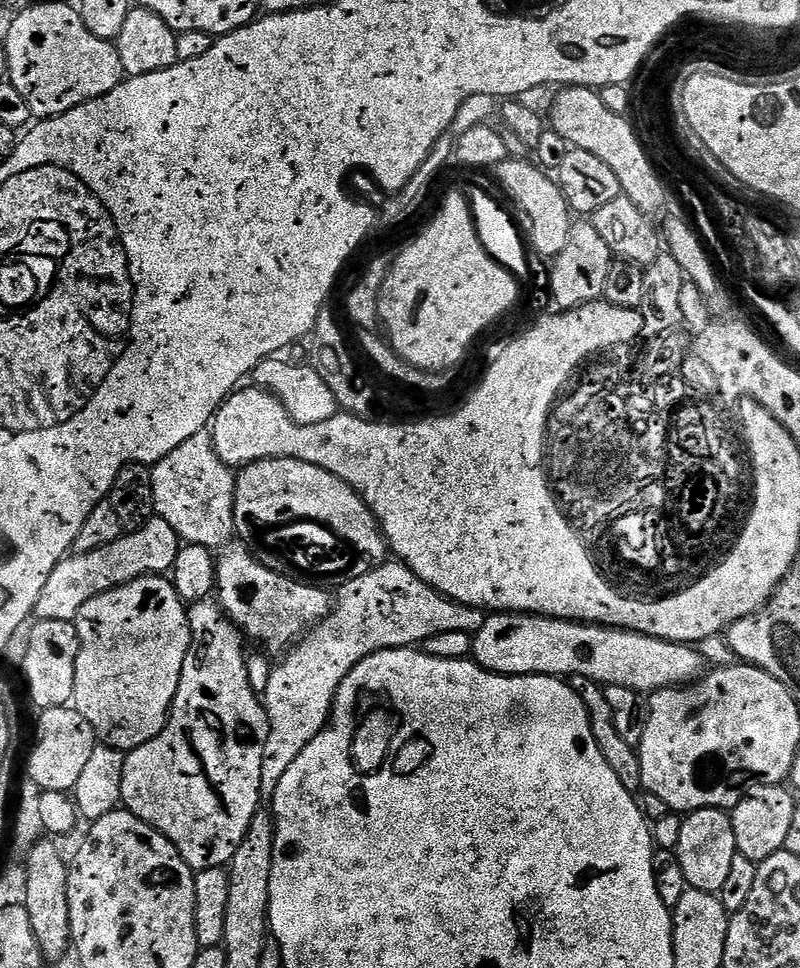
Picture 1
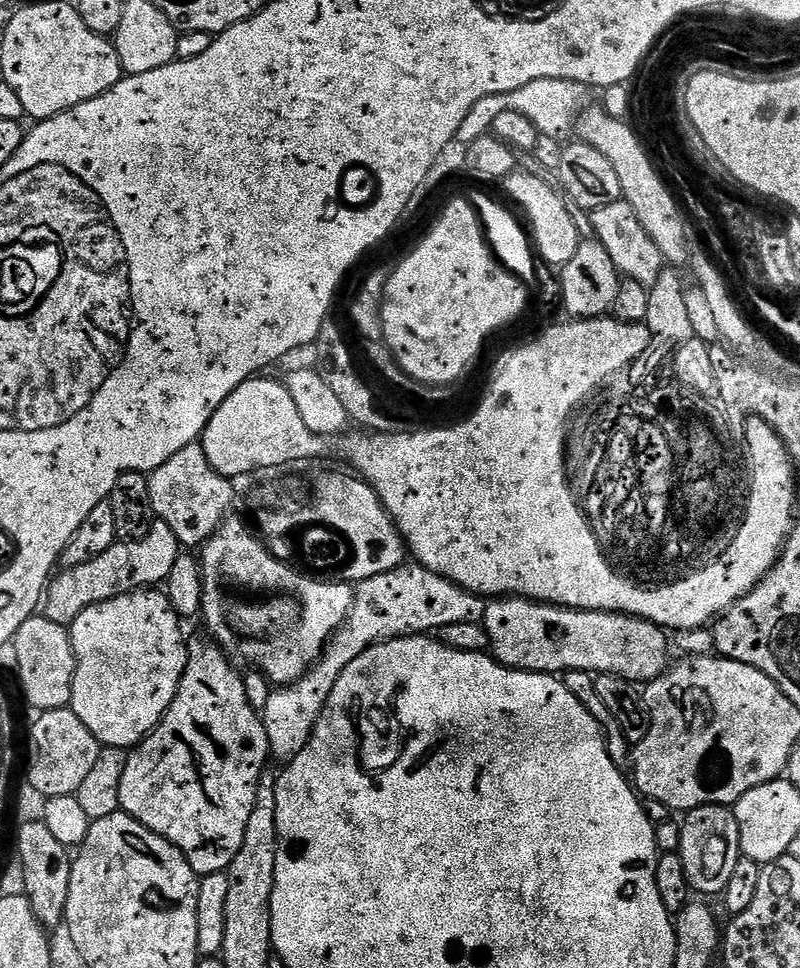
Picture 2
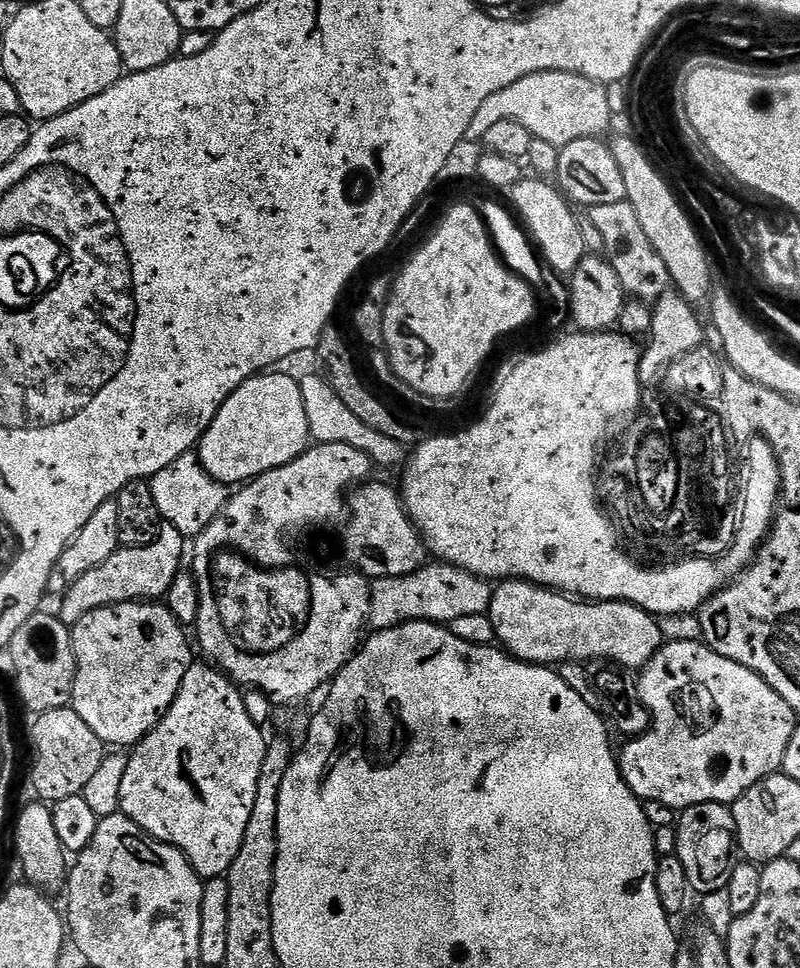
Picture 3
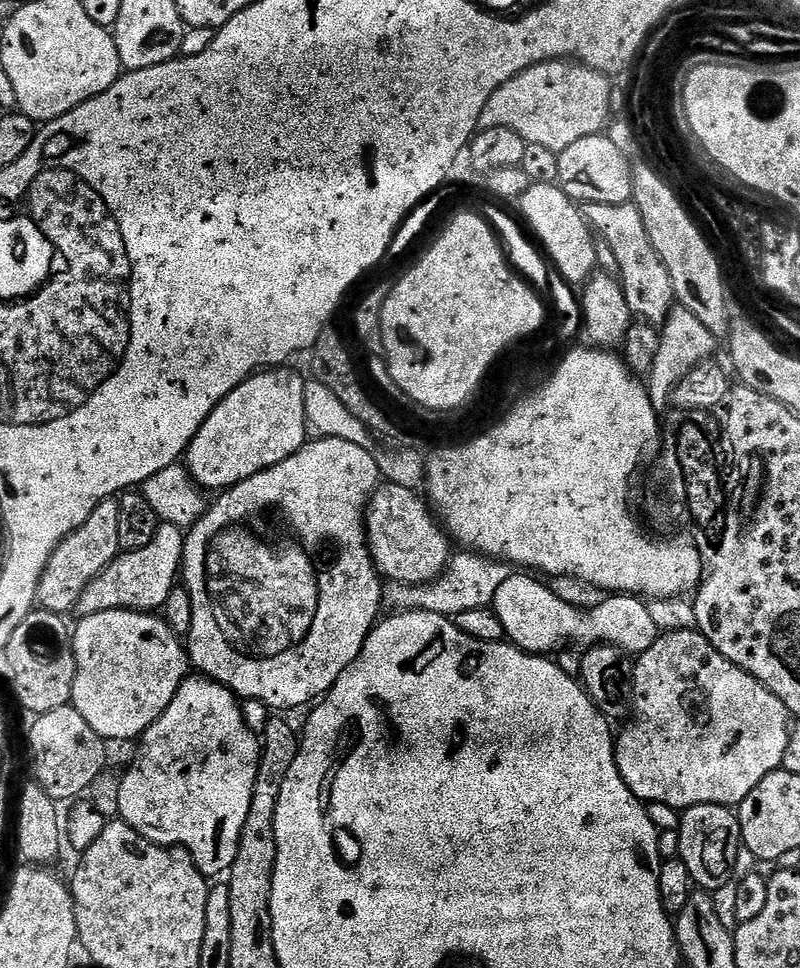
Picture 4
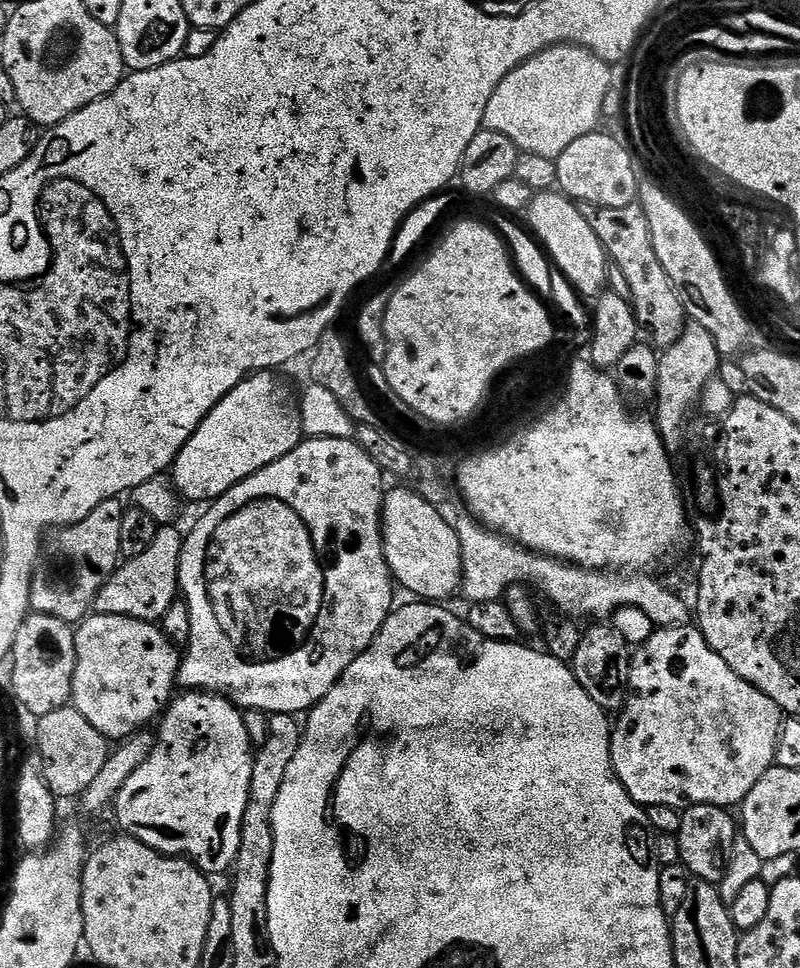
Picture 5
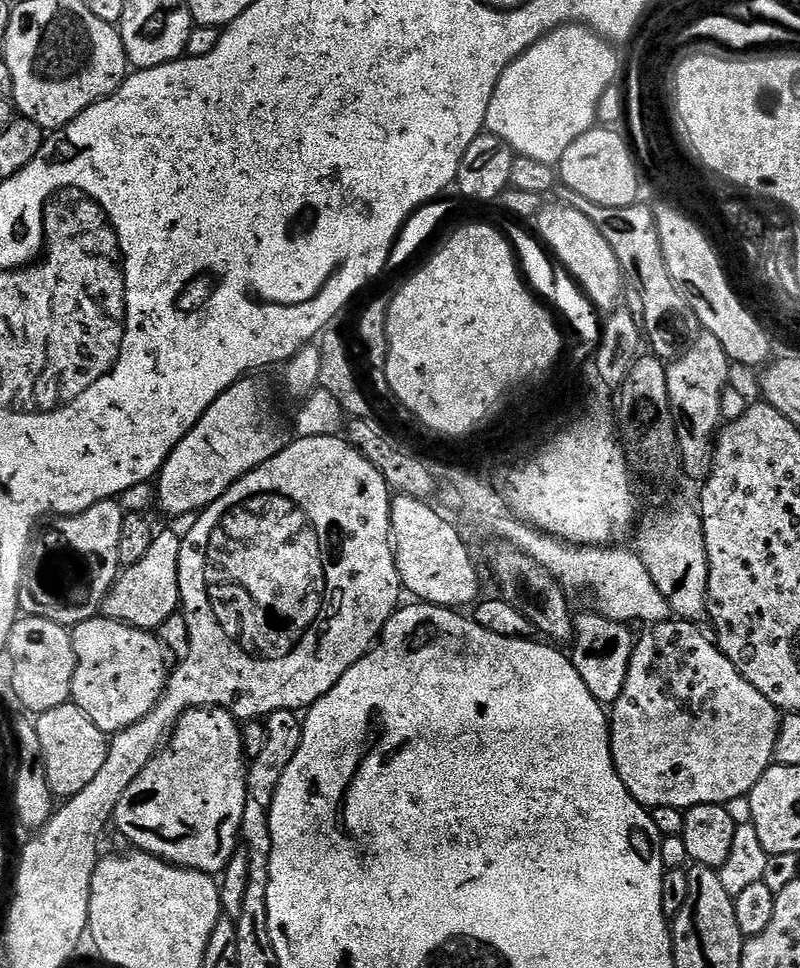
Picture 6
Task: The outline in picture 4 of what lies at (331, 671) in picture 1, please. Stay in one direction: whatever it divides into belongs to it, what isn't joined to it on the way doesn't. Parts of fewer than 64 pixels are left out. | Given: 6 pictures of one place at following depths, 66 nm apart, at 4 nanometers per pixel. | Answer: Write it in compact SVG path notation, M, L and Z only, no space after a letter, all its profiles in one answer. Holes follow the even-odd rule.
M460 550L457 553L457 556L455 553L449 559L444 573L428 584L389 583L382 592L383 603L387 607L389 604L392 607L389 609L392 610L419 610L442 614L449 618L462 614L462 610L489 607L494 594L498 594L498 586L502 586L502 582L506 582L510 574L509 565L467 550Z

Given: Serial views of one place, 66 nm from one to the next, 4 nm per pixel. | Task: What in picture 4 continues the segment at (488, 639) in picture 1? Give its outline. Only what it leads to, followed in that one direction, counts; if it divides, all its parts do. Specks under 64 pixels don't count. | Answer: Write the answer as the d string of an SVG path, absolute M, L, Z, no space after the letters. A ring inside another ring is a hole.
M509 574L506 578L506 582L502 582L502 586L498 586L498 594L494 594L494 598L492 599L492 603L490 605L492 612L494 614L498 614L498 622L502 622L502 630L504 631L507 643L514 645L515 648L520 648L524 652L531 652L533 654L552 654L557 650L564 650L569 646L576 646L572 644L584 644L583 646L608 645L616 648L621 654L628 654L628 652L632 652L631 654L639 654L641 652L645 652L646 650L650 650L650 646L654 646L654 642L656 641L656 637L658 635L658 629L654 626L654 618L650 618L648 604L645 603L641 597L630 596L627 594L608 594L603 597L604 601L602 601L601 604L596 604L593 608L580 609L576 604L567 604L567 602L564 601L554 589L547 588L544 584L539 584L539 582L535 579L539 580L532 574Z

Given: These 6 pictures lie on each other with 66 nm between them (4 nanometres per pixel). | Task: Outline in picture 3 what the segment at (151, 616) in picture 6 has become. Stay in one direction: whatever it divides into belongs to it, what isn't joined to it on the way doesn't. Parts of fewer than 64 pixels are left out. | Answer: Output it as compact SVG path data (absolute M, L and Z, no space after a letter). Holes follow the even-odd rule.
M161 523L160 533L146 546L134 546L116 549L106 562L94 566L94 570L86 570L82 578L78 578L70 590L65 592L59 601L58 615L62 623L74 625L86 614L99 608L114 606L115 604L131 604L133 602L156 602L167 597L170 582L174 582L176 575L182 571L180 559L184 556L186 538L174 526Z

